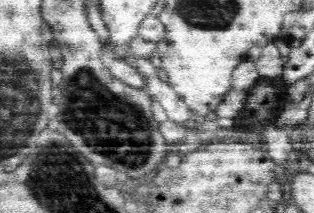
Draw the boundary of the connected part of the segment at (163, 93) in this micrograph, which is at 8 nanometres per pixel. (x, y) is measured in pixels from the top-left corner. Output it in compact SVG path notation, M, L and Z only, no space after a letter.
M136 58L133 63L140 68L140 72L148 75L148 87L143 91L160 102L168 115L168 120L180 126L189 125L195 118L195 114L168 83L163 83L157 77L156 69L152 66L149 58Z

